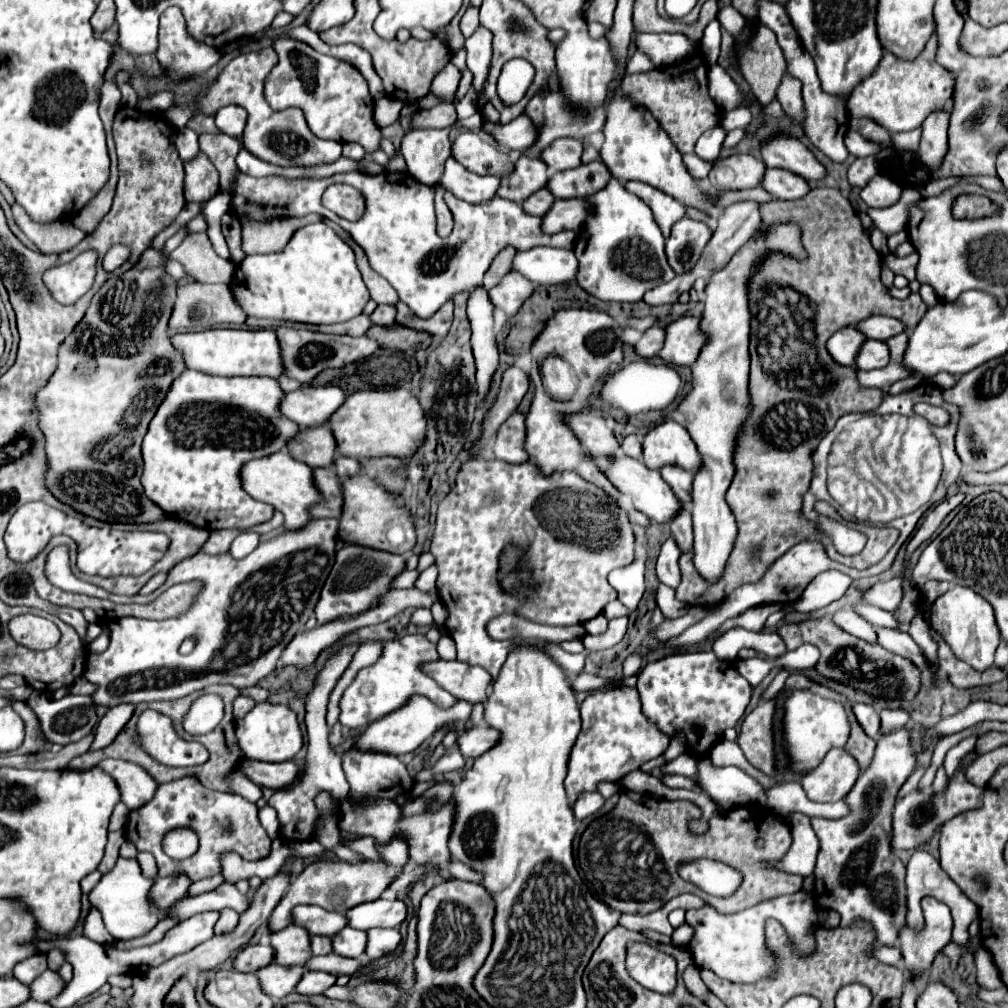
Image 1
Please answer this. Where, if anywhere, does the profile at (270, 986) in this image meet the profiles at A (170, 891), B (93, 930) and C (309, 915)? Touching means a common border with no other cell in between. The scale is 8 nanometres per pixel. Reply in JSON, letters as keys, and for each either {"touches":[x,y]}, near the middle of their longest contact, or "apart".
{"A":"apart","B":"apart","C":"apart"}

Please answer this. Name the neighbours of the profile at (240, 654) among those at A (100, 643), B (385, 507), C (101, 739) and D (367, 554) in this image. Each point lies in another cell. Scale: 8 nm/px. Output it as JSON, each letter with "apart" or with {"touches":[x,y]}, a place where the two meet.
{"A":{"touches":[107,646]},"B":{"touches":[337,528]},"C":{"touches":[122,703]},"D":{"touches":[323,582]}}

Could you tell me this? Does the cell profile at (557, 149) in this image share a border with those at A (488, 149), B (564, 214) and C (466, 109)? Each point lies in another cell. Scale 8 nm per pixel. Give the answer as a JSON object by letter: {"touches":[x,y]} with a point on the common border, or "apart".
{"A":"apart","B":"apart","C":"apart"}

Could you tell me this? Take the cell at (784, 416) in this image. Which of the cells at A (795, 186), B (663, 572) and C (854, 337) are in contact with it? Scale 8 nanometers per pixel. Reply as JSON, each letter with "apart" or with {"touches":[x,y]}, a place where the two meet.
{"A":{"touches":[794,199]},"B":{"touches":[680,570]},"C":{"touches":[830,353]}}

